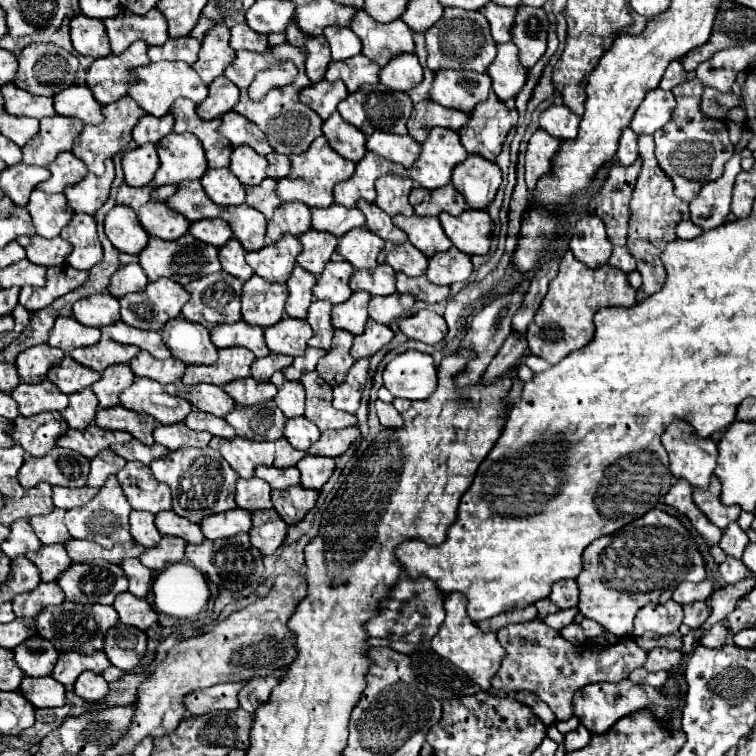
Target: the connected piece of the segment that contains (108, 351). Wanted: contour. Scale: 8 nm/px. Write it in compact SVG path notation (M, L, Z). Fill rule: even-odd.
M102 337L96 345L92 347L82 347L82 349L74 349L70 353L70 357L84 365L84 367L90 367L98 373L102 373L106 367L110 365L116 365L116 363L130 363L136 355L138 355L138 347L134 345L122 345L122 343L116 343L112 339L106 339Z

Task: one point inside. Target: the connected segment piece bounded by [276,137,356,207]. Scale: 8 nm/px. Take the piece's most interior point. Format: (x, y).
(314, 173)

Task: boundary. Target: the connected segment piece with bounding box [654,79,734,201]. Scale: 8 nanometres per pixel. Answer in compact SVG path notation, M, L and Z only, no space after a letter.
M692 79L674 87L672 93L676 97L676 107L674 107L672 119L670 123L666 123L666 127L654 133L658 165L674 181L676 197L684 201L694 199L706 183L712 183L714 179L718 179L724 171L726 161L730 159L730 155L734 155L734 145L728 139L726 125L722 121L704 117L700 111L702 89L704 85L700 79Z

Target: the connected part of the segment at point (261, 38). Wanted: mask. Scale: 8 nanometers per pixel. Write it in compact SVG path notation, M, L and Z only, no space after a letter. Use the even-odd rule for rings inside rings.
M246 23L234 25L230 29L230 33L232 33L230 47L234 51L254 51L254 53L262 53L262 51L268 49L268 35L252 31Z

